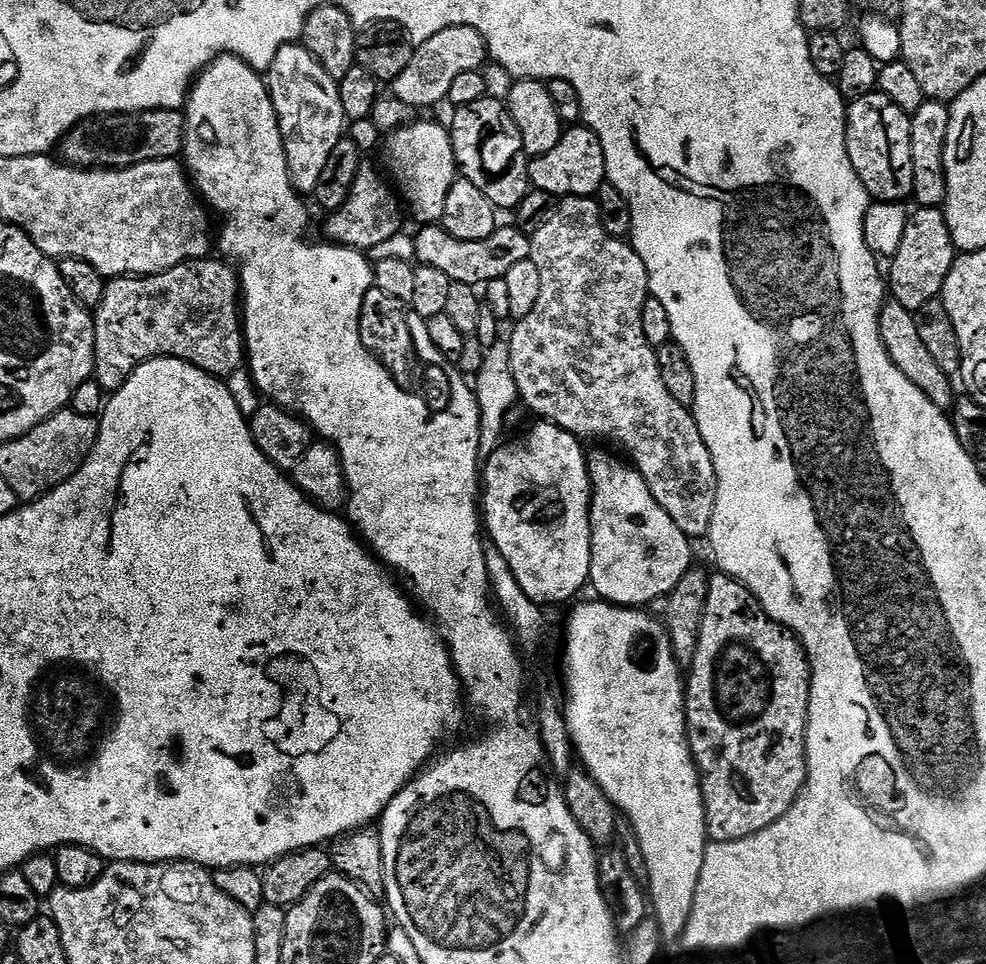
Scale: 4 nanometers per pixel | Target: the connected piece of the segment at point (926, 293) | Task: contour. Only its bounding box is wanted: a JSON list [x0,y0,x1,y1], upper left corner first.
[887,207,958,312]

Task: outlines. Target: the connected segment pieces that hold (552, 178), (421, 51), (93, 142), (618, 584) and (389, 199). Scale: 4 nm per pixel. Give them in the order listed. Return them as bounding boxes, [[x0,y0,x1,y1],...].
[[528,126,606,198],[391,26,489,110],[58,110,186,170],[588,452,693,606],[327,162,402,250]]

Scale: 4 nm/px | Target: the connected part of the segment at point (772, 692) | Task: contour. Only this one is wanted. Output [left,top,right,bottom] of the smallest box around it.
[686,575,812,842]

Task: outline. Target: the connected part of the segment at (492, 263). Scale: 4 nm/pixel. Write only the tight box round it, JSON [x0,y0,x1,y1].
[415,224,532,286]

